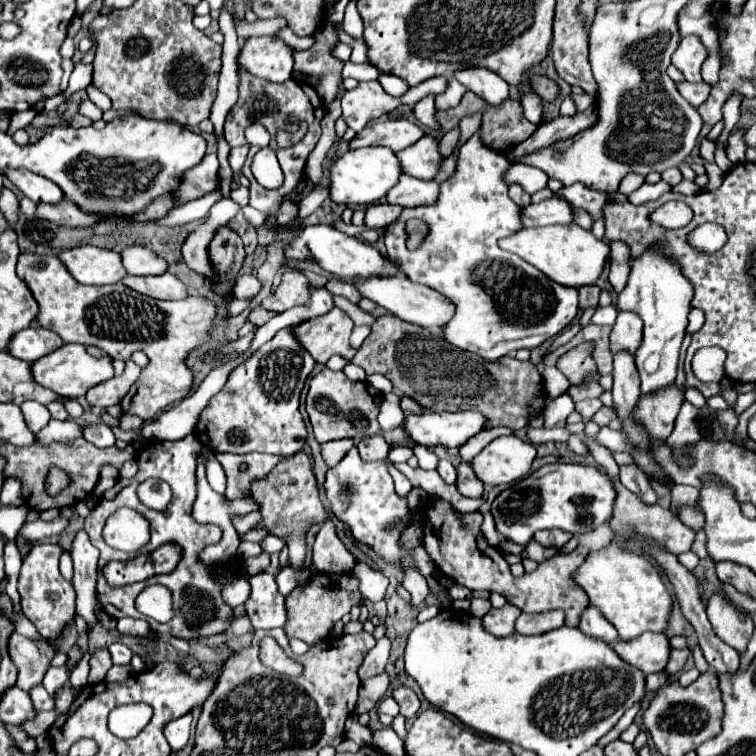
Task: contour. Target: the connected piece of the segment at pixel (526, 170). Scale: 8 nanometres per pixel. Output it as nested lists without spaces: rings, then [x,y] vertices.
[[[511,162],[509,170],[505,172],[505,184],[507,186],[517,184],[525,192],[529,192],[529,194],[545,188],[547,186],[547,180],[549,180],[549,176],[543,170],[533,168],[529,164],[521,164],[521,162]]]

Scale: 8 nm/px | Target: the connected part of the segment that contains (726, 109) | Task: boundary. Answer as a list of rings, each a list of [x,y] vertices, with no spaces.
[[[729,94],[729,98],[723,104],[723,122],[725,122],[725,128],[721,132],[721,140],[723,140],[725,146],[727,146],[727,136],[735,130],[735,124],[741,118],[741,102],[743,102],[743,98],[739,94]]]

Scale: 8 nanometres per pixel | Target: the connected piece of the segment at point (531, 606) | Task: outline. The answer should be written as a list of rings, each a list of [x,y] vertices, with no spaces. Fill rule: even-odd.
[[[441,500],[441,510],[437,506],[425,510],[425,536],[423,546],[429,552],[435,566],[457,584],[469,588],[471,592],[497,592],[501,594],[509,604],[517,606],[521,612],[535,614],[535,612],[551,612],[551,610],[563,610],[565,612],[565,626],[579,626],[583,610],[589,606],[587,594],[573,584],[571,574],[581,566],[581,562],[587,558],[589,550],[579,546],[569,554],[559,554],[557,558],[551,558],[549,562],[541,562],[535,572],[523,574],[521,578],[515,578],[509,572],[509,564],[499,552],[499,548],[493,548],[485,542],[479,526],[481,526],[481,514],[463,514],[463,520],[457,518],[457,514],[451,510],[451,504]],[[463,522],[467,528],[463,530]]]

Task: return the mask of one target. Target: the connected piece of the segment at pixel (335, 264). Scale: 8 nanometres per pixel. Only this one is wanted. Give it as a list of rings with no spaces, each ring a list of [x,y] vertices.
[[[319,224],[319,226],[305,226],[287,246],[285,246],[285,258],[287,260],[297,260],[297,262],[305,262],[305,260],[313,260],[317,262],[323,270],[331,272],[333,276],[341,278],[341,280],[353,280],[355,276],[371,276],[371,274],[397,274],[393,262],[389,262],[389,258],[383,258],[371,244],[367,242],[359,242],[347,234],[343,234],[341,230],[327,226],[327,224]]]

